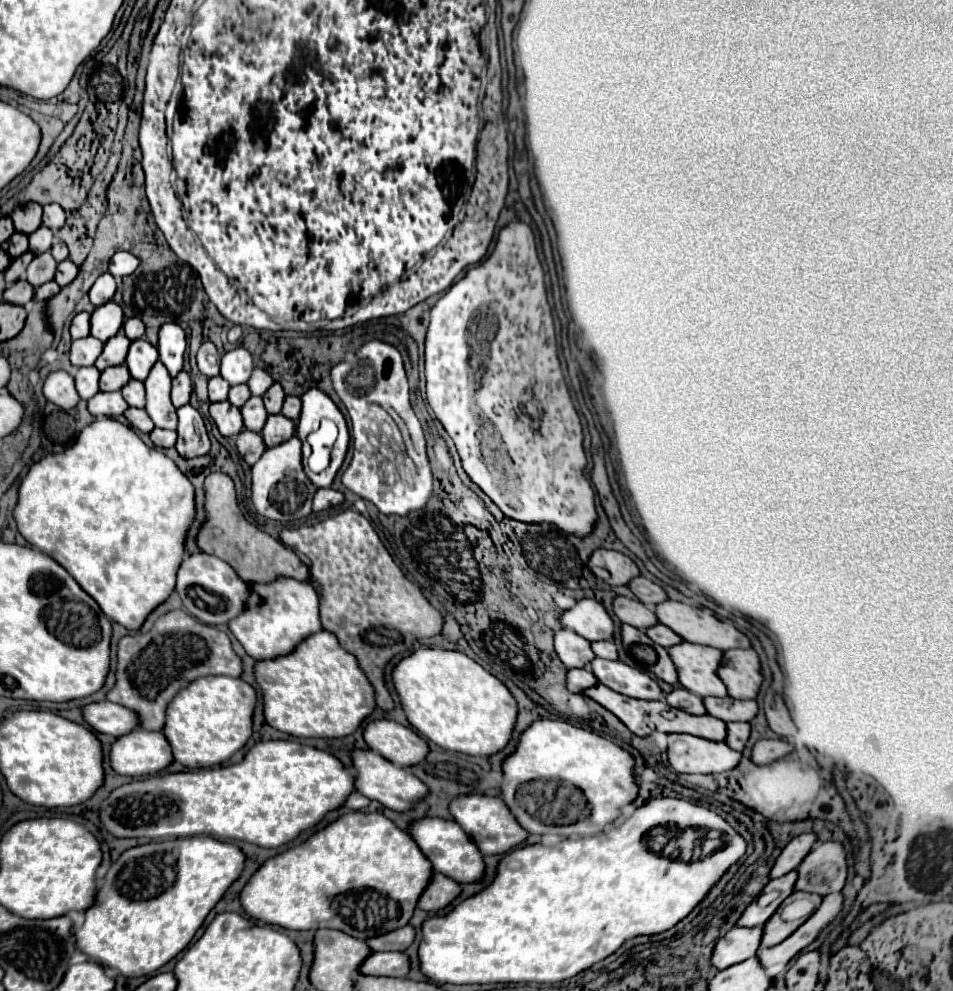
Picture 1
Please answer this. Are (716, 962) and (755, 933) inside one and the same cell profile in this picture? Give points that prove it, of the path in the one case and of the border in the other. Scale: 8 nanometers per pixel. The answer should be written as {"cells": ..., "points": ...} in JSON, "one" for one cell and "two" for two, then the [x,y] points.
{"cells":"one","points":[[736,948]]}

